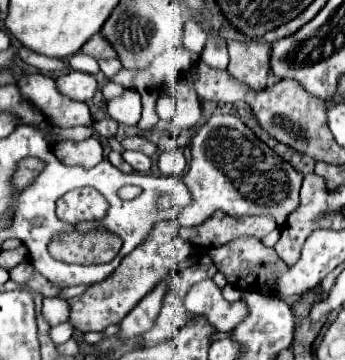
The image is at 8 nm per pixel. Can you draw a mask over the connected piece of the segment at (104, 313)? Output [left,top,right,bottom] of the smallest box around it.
[70,221,192,333]

